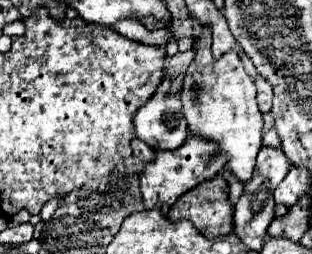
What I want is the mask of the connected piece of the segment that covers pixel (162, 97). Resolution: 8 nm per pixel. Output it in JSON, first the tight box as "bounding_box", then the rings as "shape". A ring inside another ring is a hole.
{"bounding_box":[134,78,188,150],"shape":[[[164,78],[152,100],[148,100],[148,104],[144,104],[134,116],[136,136],[150,148],[174,150],[188,138],[188,124],[182,116],[182,104],[178,94],[170,94],[170,84],[172,78]]]}

